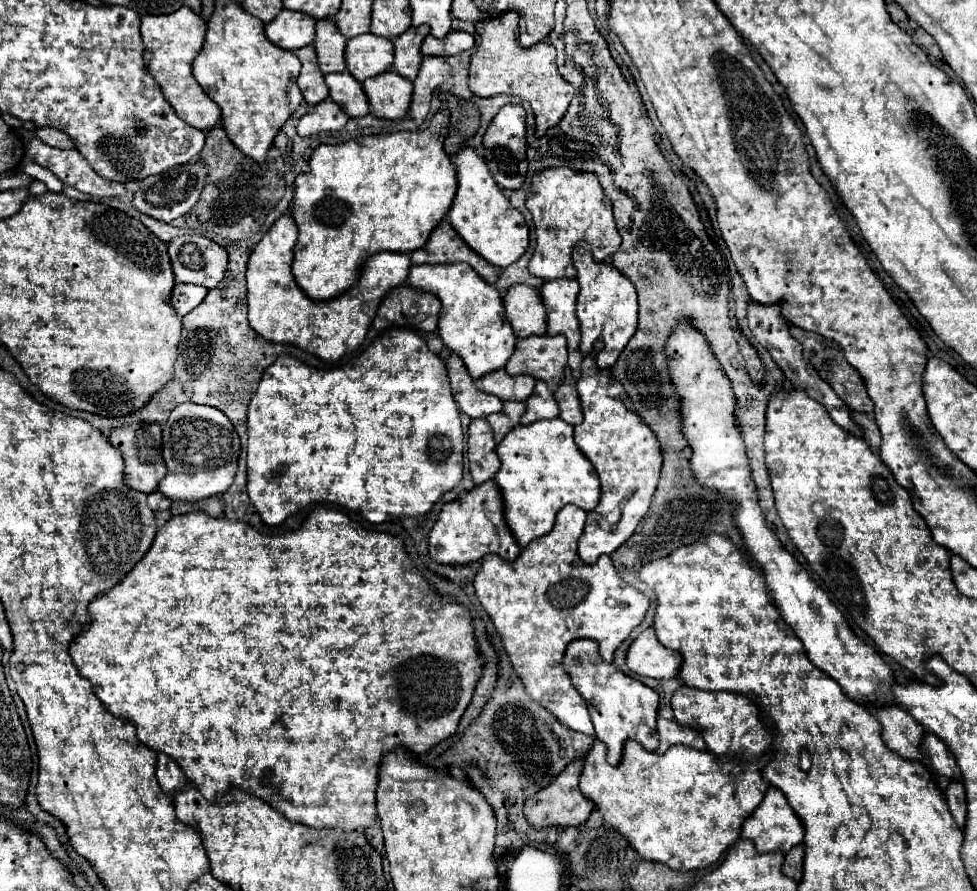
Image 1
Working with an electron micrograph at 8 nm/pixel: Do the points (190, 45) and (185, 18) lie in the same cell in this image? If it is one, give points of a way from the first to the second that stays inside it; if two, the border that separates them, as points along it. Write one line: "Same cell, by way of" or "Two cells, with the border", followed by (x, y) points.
Same cell, by way of (194, 29)

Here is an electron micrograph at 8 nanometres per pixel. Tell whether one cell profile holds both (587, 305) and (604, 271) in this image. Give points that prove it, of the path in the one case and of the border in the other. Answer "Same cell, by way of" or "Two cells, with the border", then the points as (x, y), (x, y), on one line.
Same cell, by way of (600, 306)

